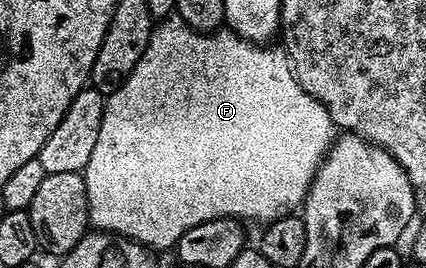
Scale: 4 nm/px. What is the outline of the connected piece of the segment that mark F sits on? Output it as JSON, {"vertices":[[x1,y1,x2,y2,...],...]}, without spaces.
{"vertices":[[169,16,155,23,150,44,142,52,142,60,134,64,134,72,122,85,107,95,102,116,102,128,98,128,98,140,90,164,86,164,83,176,88,193,88,221,97,231,116,234,119,238,129,238,141,242,153,252,171,251,183,234,190,232,198,224,206,224,219,218,238,218,245,223,260,222,267,224,295,215,303,207,304,198,310,192,312,181,324,158,338,137,338,128,330,120,330,112,321,102,314,100,292,71,287,53,272,44,248,42,234,31,221,28,215,32,201,32,192,29,188,22,179,16]]}

